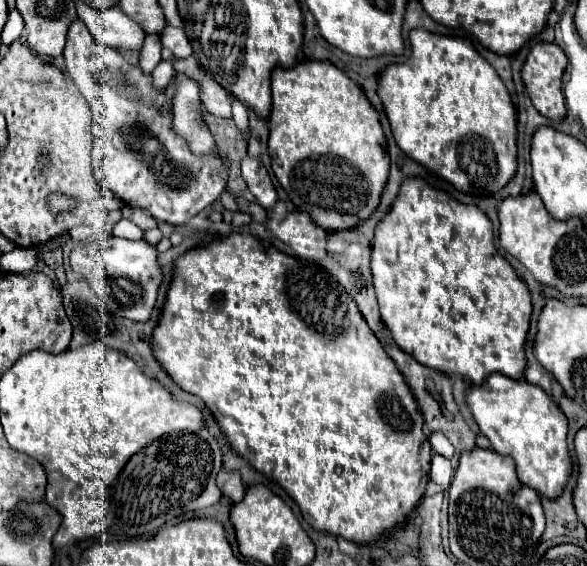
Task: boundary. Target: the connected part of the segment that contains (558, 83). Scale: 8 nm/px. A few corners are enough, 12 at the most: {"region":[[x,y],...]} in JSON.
{"region":[[532,47],[522,79],[540,115],[562,121],[566,53]]}

